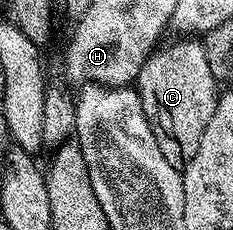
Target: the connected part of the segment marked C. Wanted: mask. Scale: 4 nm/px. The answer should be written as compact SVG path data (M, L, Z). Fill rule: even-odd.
M183 37L172 47L152 51L145 61L137 80L137 90L141 97L141 105L145 109L145 117L151 123L153 133L157 137L157 145L161 145L161 153L165 153L165 161L180 169L187 166L193 153L199 151L201 137L205 133L205 125L209 125L209 117L213 117L217 102L217 81L209 70L209 61L205 58L202 42L195 37Z

